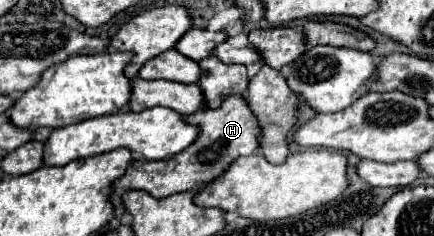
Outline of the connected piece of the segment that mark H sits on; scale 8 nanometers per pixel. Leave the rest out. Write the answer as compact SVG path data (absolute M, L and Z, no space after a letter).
M230 96L226 98L218 108L214 110L198 110L186 118L188 124L198 126L200 134L198 138L180 154L160 160L160 162L142 162L132 160L126 174L118 180L114 180L114 190L144 190L154 198L166 198L176 192L194 190L202 184L212 182L218 178L236 158L250 156L258 146L258 120L254 118L252 110L246 106L246 100L242 96Z

